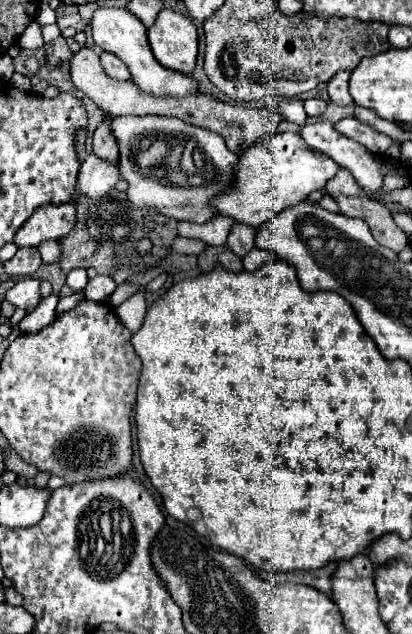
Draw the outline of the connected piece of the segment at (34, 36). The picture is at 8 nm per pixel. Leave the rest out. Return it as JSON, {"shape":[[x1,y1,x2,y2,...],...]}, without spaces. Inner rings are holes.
{"shape":[[31,22,29,26,27,26,27,30,23,32,23,36,19,38,19,46,23,48,23,50,37,50,37,48,41,48,45,42,43,42,43,34,41,34,41,24,39,22]]}

